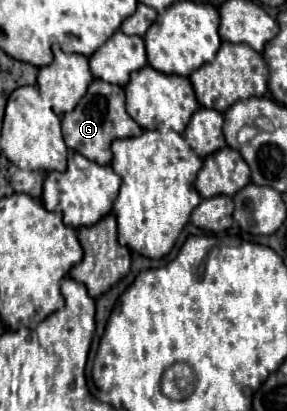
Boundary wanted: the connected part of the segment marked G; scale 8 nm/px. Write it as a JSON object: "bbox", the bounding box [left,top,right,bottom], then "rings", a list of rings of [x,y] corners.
{"bbox":[62,80,142,164],"rings":[[[94,80],[84,94],[84,100],[76,104],[76,108],[62,116],[62,134],[68,148],[80,152],[88,160],[98,164],[110,164],[112,152],[110,144],[114,138],[128,138],[140,136],[142,128],[128,116],[124,104],[124,88],[118,84],[108,84],[104,80]]]}

